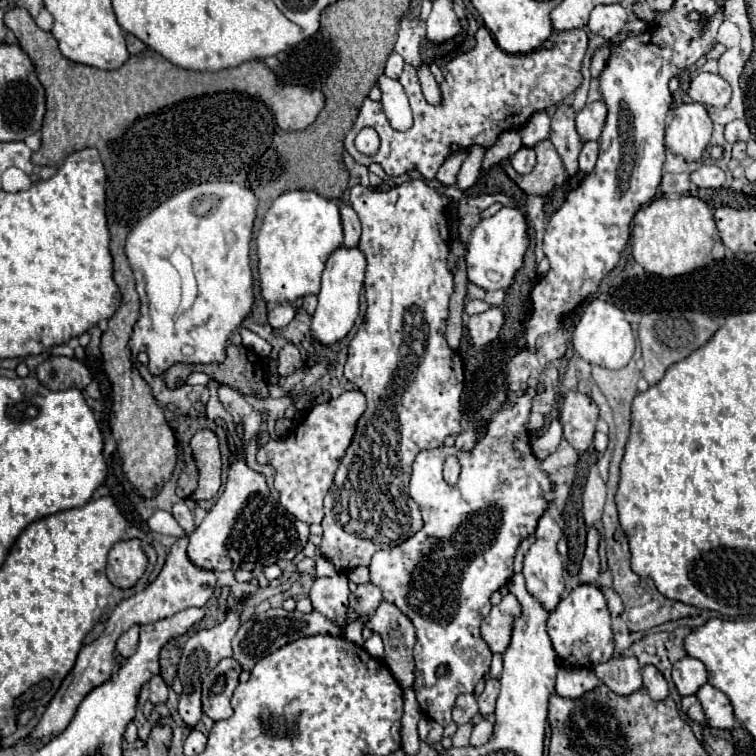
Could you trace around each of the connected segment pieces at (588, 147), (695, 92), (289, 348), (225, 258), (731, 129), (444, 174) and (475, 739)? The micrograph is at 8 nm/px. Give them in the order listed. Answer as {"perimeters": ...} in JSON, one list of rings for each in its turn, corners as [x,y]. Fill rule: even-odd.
{"perimeters":[[[[586,141],[580,151],[580,171],[590,173],[598,159],[598,141]]],[[[698,73],[688,89],[688,95],[696,101],[702,103],[714,111],[724,109],[730,103],[732,89],[728,81],[724,81],[720,75],[714,73]]],[[[286,343],[280,353],[278,353],[278,373],[282,377],[294,373],[296,369],[300,369],[304,363],[302,363],[302,357],[300,357],[300,351],[292,345],[292,343]]],[[[200,183],[178,195],[166,199],[160,207],[150,211],[128,235],[126,255],[136,277],[142,317],[134,325],[130,339],[132,355],[146,351],[150,357],[150,371],[162,375],[174,363],[222,363],[228,337],[250,315],[254,305],[254,279],[250,271],[250,239],[256,217],[258,199],[240,185]],[[182,277],[194,277],[194,291],[186,289]]],[[[736,119],[732,123],[726,125],[726,133],[724,133],[728,143],[736,143],[736,141],[748,141],[750,139],[750,127],[744,119]]],[[[452,145],[450,147],[450,155],[446,157],[446,161],[438,169],[438,175],[436,175],[438,181],[444,183],[444,185],[456,183],[456,175],[460,171],[460,165],[462,165],[464,159],[466,159],[466,149],[460,149],[460,147]]],[[[482,719],[480,723],[476,723],[474,731],[472,731],[472,737],[470,737],[470,743],[476,745],[476,747],[484,745],[492,737],[492,727],[494,727],[494,723],[490,719]]]]}

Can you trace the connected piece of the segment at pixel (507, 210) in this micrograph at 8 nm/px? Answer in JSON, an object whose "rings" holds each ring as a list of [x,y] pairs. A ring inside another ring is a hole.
{"rings":[[[502,207],[496,215],[482,219],[472,231],[466,253],[468,279],[486,291],[508,289],[514,283],[514,275],[524,263],[528,243],[526,217],[516,207]]]}

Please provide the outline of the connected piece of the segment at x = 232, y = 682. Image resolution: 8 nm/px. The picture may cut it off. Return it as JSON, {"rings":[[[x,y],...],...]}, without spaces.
{"rings":[[[222,659],[202,681],[202,711],[214,719],[232,717],[232,693],[238,685],[240,665],[234,659]]]}

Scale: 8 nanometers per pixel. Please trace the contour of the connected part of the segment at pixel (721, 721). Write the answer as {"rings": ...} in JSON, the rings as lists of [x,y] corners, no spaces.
{"rings":[[[706,683],[698,689],[696,697],[700,699],[700,703],[704,707],[706,721],[710,727],[718,727],[718,729],[732,729],[734,727],[736,717],[734,717],[728,697],[722,691],[718,691]]]}

